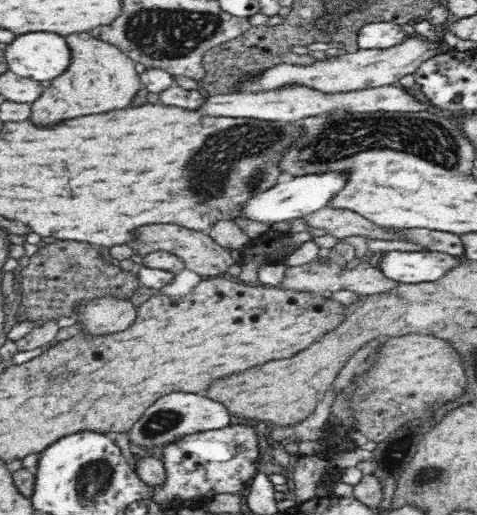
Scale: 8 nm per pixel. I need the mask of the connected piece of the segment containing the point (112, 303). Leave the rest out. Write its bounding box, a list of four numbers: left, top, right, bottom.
[76,296,139,334]

